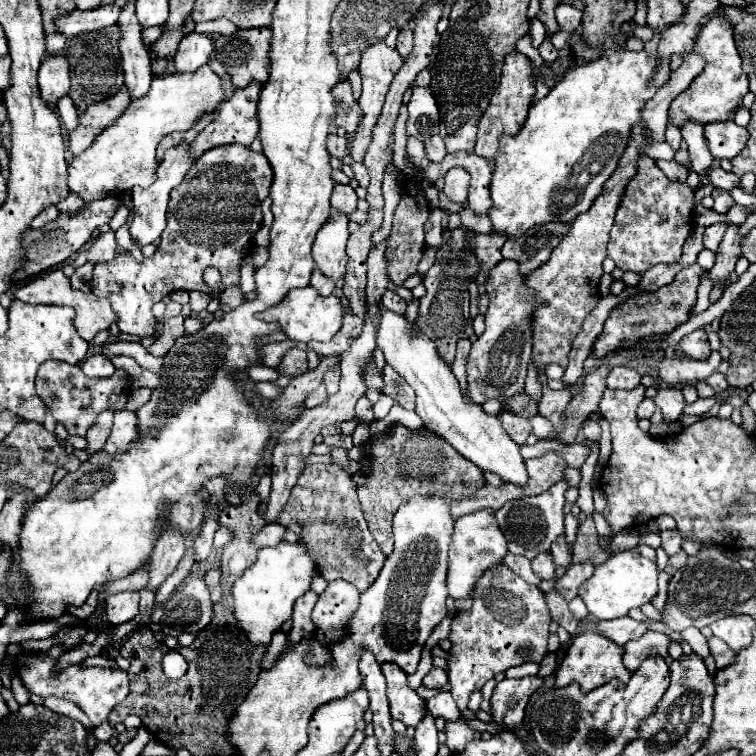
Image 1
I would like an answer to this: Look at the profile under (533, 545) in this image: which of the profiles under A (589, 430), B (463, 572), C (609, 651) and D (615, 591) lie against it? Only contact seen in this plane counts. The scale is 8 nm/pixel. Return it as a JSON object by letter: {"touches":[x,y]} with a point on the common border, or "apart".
{"A":"apart","B":{"touches":[501,531]},"C":"apart","D":"apart"}

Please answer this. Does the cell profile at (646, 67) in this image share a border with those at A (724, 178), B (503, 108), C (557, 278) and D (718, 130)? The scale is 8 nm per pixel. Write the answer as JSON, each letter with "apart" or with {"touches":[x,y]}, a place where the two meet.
{"A":"apart","B":{"touches":[511,134]},"C":{"touches":[609,177]},"D":"apart"}

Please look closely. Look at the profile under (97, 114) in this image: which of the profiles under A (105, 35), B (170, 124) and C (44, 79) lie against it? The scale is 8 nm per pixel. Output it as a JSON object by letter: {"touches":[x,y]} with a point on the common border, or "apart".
{"A":{"touches":[101,100]},"B":{"touches":[103,129]},"C":"apart"}

